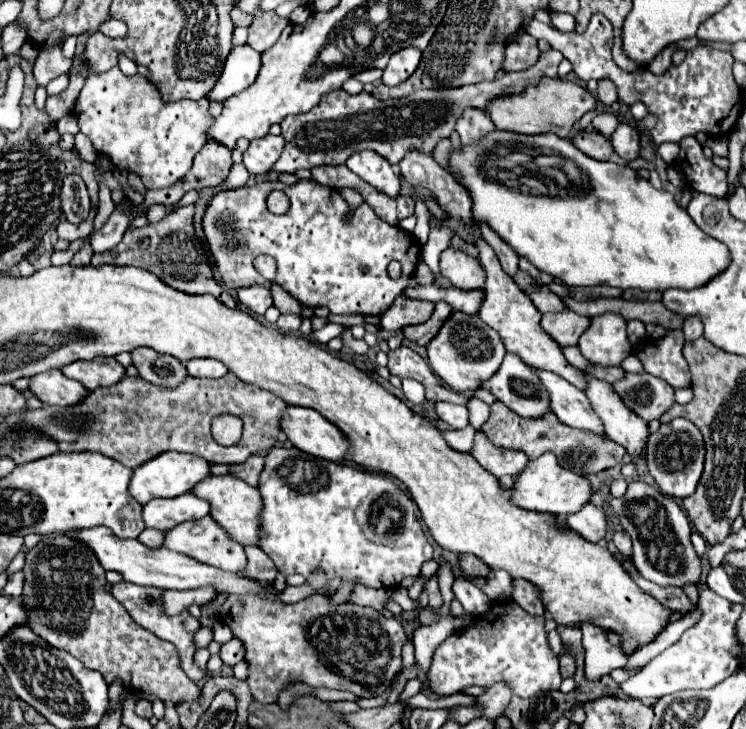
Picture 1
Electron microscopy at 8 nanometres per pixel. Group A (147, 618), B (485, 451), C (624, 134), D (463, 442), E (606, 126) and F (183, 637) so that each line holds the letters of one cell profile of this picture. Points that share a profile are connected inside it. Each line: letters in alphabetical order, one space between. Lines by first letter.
A F
B
C
D
E

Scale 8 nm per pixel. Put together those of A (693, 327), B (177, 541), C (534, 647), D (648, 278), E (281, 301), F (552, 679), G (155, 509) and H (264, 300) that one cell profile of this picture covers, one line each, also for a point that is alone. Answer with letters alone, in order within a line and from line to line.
A
B
C F
D
E
G
H

